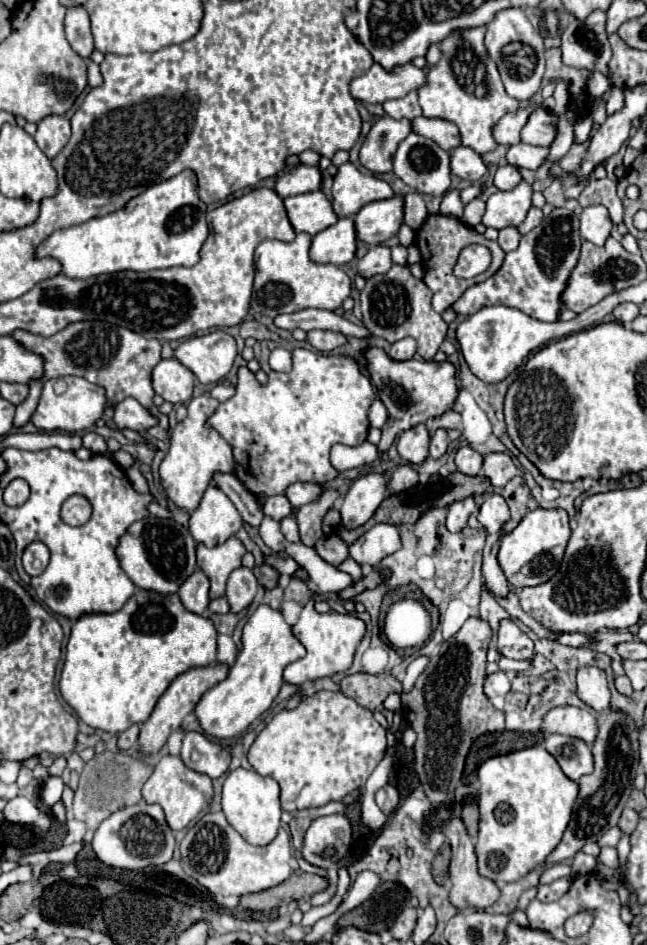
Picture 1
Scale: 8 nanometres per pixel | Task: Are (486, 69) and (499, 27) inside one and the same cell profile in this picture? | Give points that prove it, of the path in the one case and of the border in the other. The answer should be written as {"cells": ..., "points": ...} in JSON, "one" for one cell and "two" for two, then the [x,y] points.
{"cells":"two","points":[[486,26],[485,45],[488,54],[498,67],[508,96],[519,100],[519,103],[522,104]]}

